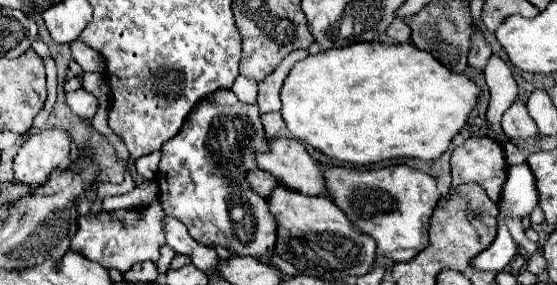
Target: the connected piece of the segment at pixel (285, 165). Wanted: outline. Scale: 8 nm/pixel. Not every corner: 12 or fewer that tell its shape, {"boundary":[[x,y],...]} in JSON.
{"boundary":[[268,138],[256,154],[278,184],[326,194],[322,168],[292,138]]}

